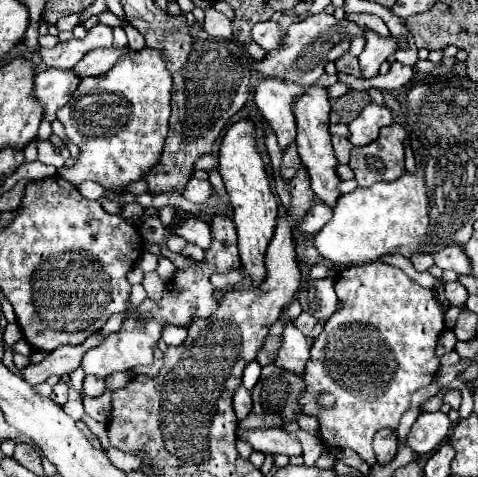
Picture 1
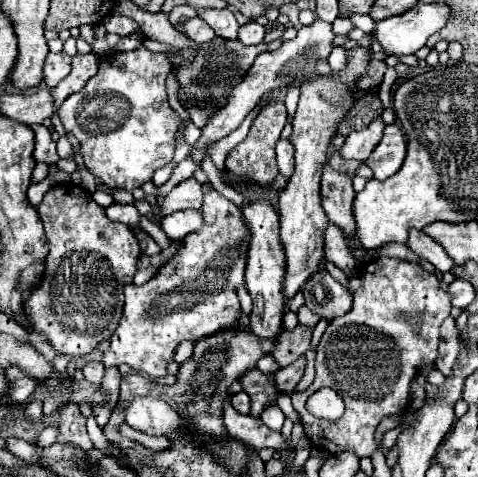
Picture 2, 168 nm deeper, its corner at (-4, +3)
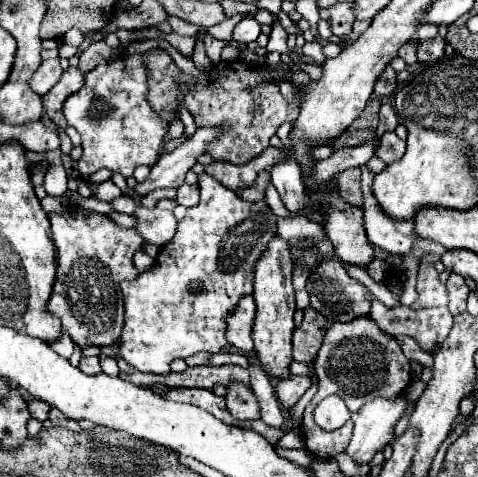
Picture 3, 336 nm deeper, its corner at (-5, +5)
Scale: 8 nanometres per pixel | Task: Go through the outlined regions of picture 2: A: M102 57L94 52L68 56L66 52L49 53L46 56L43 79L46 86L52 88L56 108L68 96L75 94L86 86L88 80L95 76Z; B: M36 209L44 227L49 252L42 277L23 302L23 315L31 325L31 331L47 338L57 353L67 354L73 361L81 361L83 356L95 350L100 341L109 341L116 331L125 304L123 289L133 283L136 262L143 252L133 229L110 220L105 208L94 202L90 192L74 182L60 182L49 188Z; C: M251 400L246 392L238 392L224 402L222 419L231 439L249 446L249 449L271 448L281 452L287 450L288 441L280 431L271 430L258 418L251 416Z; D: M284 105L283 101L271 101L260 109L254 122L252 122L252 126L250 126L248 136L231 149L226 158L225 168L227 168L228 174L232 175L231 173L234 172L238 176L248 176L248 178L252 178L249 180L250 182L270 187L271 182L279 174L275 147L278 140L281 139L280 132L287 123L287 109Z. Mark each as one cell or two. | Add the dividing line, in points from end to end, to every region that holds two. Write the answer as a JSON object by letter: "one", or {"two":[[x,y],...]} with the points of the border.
{"A":{"two":[[72,57],[70,70],[52,89]]},"B":"one","C":{"two":[[228,400],[237,411],[249,414]]},"D":"one"}

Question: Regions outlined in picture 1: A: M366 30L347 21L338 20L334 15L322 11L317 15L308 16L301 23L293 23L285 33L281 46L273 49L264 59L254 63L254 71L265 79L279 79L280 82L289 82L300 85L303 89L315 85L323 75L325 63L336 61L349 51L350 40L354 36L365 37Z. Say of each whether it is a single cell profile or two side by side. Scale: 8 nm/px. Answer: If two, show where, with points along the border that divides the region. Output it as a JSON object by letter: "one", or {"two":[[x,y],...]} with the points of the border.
{"A":"one"}

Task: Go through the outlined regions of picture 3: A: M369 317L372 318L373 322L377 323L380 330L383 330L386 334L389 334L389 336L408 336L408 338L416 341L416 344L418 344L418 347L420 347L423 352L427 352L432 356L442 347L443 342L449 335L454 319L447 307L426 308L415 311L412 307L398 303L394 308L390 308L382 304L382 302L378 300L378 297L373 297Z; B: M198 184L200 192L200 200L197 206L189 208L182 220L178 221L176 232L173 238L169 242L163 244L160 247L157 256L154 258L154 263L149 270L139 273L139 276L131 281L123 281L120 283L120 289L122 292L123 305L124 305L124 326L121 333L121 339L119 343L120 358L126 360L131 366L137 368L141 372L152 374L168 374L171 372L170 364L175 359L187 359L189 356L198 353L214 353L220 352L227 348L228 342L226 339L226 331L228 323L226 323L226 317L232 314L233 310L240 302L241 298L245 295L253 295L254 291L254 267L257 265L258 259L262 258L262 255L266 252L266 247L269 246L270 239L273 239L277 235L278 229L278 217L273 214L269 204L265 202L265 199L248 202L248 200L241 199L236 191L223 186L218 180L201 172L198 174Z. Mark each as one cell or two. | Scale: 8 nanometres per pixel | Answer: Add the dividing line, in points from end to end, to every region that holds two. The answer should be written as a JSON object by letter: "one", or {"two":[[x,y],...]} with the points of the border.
{"A":"one","B":"one"}

